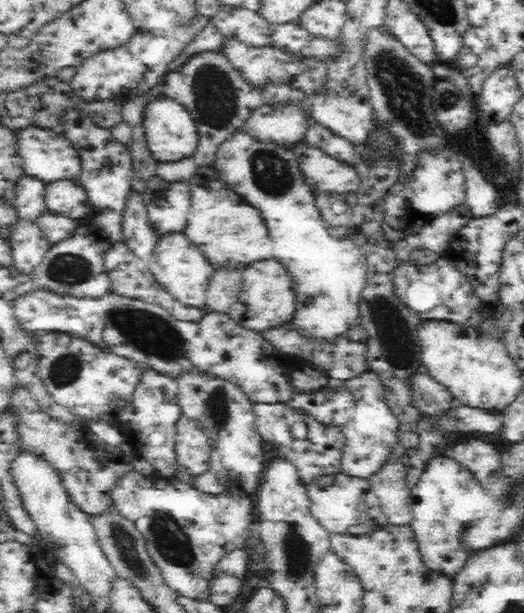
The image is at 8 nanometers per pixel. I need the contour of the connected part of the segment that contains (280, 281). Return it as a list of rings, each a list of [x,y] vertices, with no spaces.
[[[261,259],[250,263],[243,269],[243,286],[237,302],[228,310],[228,316],[239,323],[242,329],[253,330],[257,333],[283,326],[289,323],[295,312],[296,292],[294,280],[277,259]]]

